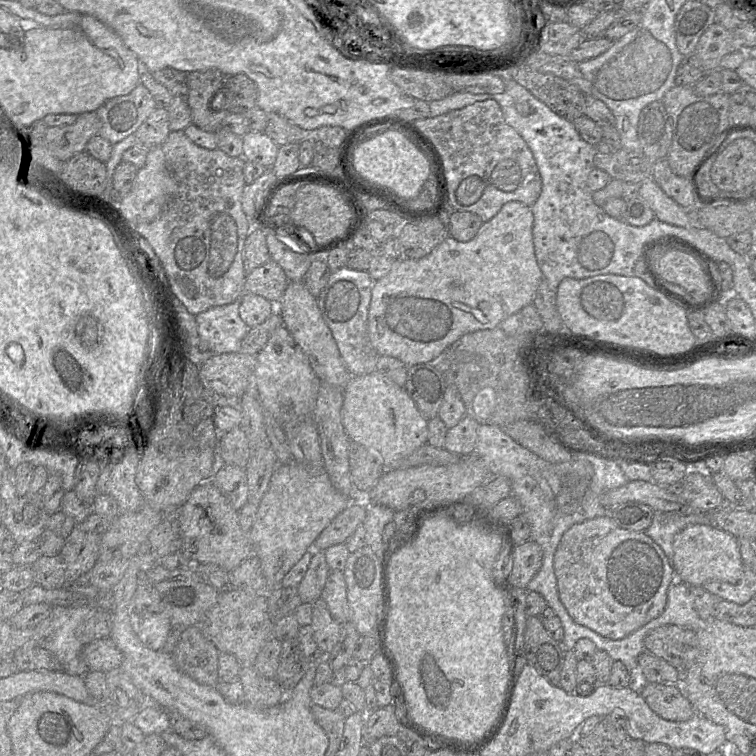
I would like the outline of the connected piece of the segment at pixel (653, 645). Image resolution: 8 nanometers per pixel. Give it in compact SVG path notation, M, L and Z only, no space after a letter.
M663 625L644 640L645 651L664 659L679 671L686 671L697 660L699 641L696 629Z

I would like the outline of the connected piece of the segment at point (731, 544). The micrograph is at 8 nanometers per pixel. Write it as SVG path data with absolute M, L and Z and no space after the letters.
M704 524L687 526L675 536L671 564L676 580L690 587L702 587L710 581L734 584L740 581L744 572L738 539L722 529Z

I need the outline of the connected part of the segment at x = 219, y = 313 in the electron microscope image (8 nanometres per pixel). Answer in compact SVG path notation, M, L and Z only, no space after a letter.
M241 297L228 305L212 307L196 315L199 336L205 346L216 355L240 352L241 342L251 329L239 315L240 304Z

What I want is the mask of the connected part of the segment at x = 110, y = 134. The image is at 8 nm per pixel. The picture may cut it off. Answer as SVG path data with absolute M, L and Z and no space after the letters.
M139 83L128 95L109 99L95 111L101 121L99 135L117 144L134 134L156 108L149 90Z

